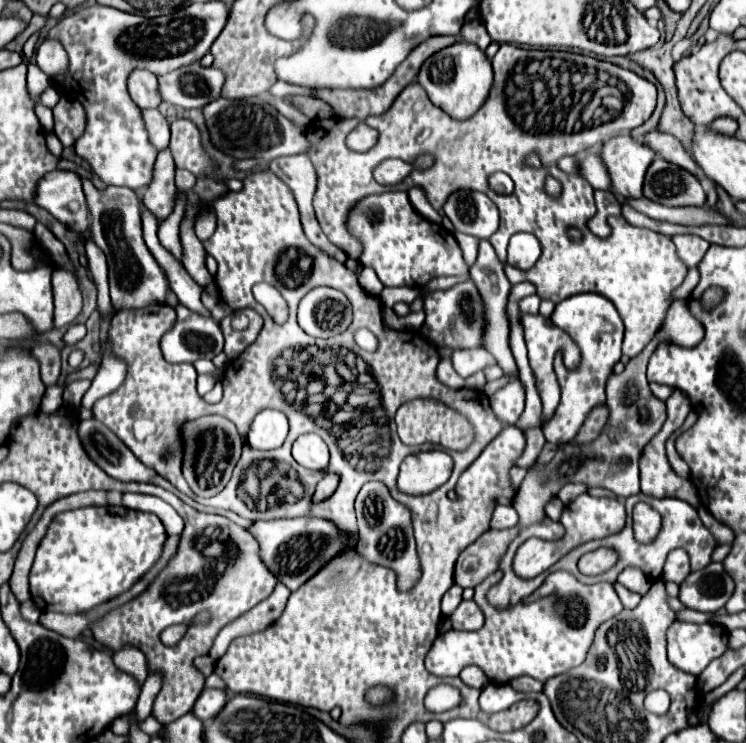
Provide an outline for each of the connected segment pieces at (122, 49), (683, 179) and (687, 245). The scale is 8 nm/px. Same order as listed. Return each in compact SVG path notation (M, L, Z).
M202 2L202 4L190 4L186 8L178 8L172 14L166 16L156 16L156 18L146 18L138 14L128 14L110 6L90 6L90 8L78 8L74 12L68 12L54 28L50 28L48 38L58 38L70 58L70 70L66 76L56 76L54 82L60 84L64 82L64 90L82 102L86 110L86 132L76 140L74 148L76 154L88 160L92 172L106 184L114 186L128 186L132 190L140 186L148 186L156 162L156 148L148 142L148 132L144 128L142 116L138 106L130 100L128 90L126 90L126 80L128 74L134 68L146 68L154 74L166 74L170 70L176 70L180 66L188 66L192 62L198 62L212 46L212 42L218 38L222 32L224 24L228 22L228 4L220 2Z
M662 158L652 160L648 168L644 178L644 196L670 208L706 204L706 194L700 186L700 180Z
M679 234L672 236L672 242L678 248L680 258L686 262L688 268L700 264L700 260L704 258L706 250L710 248L710 244L706 240L702 240L700 236L690 234Z

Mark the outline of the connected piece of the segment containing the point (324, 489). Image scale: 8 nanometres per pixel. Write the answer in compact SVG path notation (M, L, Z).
M326 474L318 486L316 486L316 492L314 492L314 502L322 502L326 500L338 486L338 474Z

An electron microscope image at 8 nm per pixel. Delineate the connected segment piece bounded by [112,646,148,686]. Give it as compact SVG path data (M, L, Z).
M124 646L122 650L114 652L114 664L122 670L128 672L130 676L136 676L136 680L140 680L140 686L144 684L146 676L148 676L148 666L146 666L146 656L134 648L134 646Z

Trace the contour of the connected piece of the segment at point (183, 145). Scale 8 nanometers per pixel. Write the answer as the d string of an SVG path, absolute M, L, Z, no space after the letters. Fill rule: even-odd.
M174 120L172 128L172 158L178 168L188 168L196 176L210 168L210 158L200 146L200 132L190 120Z

